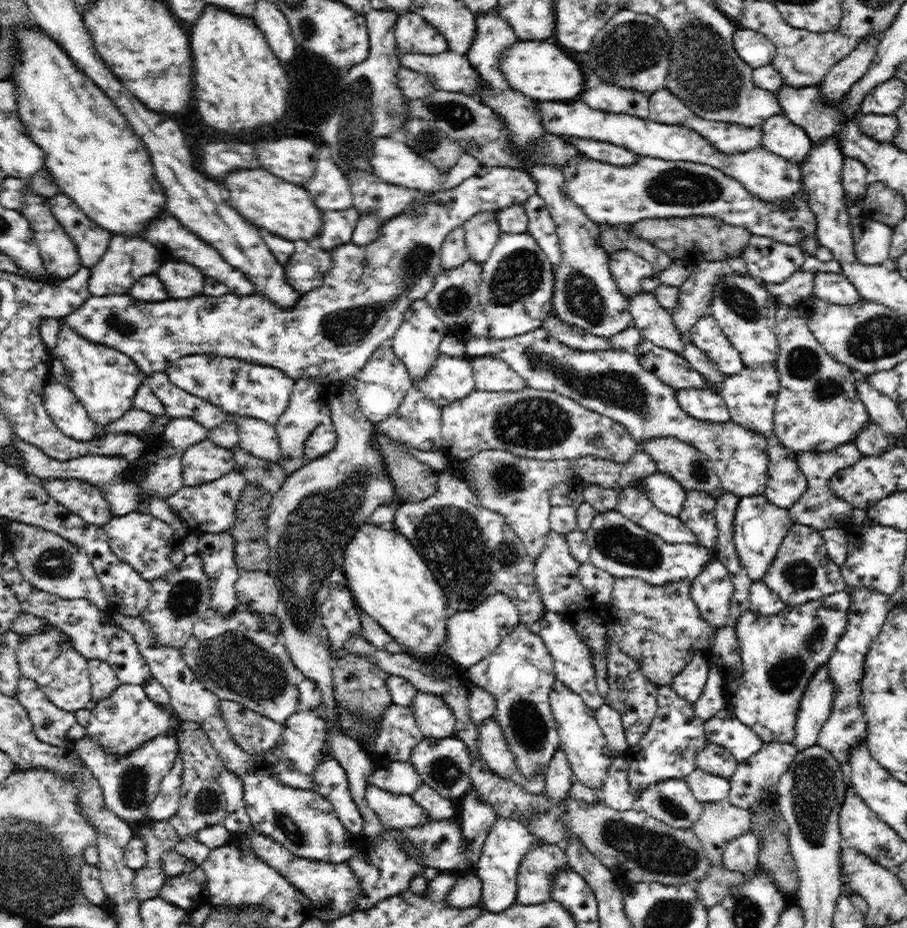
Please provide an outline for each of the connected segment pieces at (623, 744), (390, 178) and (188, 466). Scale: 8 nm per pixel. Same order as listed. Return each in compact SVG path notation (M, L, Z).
M603 703L600 708L595 709L595 719L606 737L607 745L617 755L624 755L629 744L624 734L620 713Z
M382 136L382 138L378 138L374 142L370 163L373 173L383 182L404 188L413 188L420 192L435 193L436 191L440 191L442 183L445 181L445 174L440 173L432 162L422 158L405 143L397 142L388 136Z
M208 438L188 448L182 464L182 482L188 487L217 479L235 468L232 450L216 446Z

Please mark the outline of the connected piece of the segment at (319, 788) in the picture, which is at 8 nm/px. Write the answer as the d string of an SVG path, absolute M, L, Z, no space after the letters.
M326 754L324 760L316 766L312 790L329 800L338 819L348 832L357 836L361 834L364 821L362 821L360 809L356 807L350 795L346 772L331 754Z

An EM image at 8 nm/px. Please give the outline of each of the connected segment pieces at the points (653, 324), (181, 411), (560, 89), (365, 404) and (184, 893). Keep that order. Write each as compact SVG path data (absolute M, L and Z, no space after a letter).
M638 292L629 300L629 312L634 319L634 327L643 339L666 349L682 354L687 344L677 331L670 310L658 305L653 292Z
M165 373L151 375L145 380L145 384L160 399L165 414L172 419L191 418L207 429L216 428L227 419L228 414L219 406L178 388L170 383Z
M518 40L510 48L506 48L502 52L500 65L502 69L502 75L506 77L508 85L514 90L520 91L527 98L533 99L536 102L540 101L553 101L553 102L562 102L569 103L579 100L578 94L582 94L584 90L584 76L578 68L578 64L568 58L558 46L550 44L548 41L544 40Z
M381 346L372 354L372 358L370 358L369 362L366 362L364 368L355 376L357 382L352 392L356 395L360 411L373 424L384 422L386 418L390 418L396 412L398 406L402 404L406 392L413 386L408 370L398 359L398 356L394 354L393 349L381 349Z
M202 868L169 877L166 884L160 889L159 897L180 908L192 911L198 906L210 904L210 895L207 892L207 876Z

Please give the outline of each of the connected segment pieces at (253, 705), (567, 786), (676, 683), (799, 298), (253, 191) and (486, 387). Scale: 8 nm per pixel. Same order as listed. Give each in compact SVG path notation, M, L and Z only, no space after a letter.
M240 608L234 609L227 617L216 609L205 610L200 620L194 623L192 636L180 649L187 665L197 674L198 680L210 692L217 693L221 700L233 700L243 704L280 724L300 710L299 688L296 685L300 671L294 666L281 639L262 627L258 615L250 611L240 611Z
M558 747L545 771L545 793L560 804L571 794L574 778L562 747Z
M701 651L673 678L670 685L678 696L692 704L701 697L709 675L708 661L708 651Z
M801 269L796 271L794 274L791 274L786 280L783 280L781 283L766 283L758 281L758 283L762 283L763 287L769 292L770 297L772 299L776 299L778 303L786 304L786 305L795 305L796 303L804 302L810 298L813 298L813 278L814 273L812 271L802 271Z
M266 169L234 170L224 176L223 185L229 190L228 205L232 205L242 217L260 230L265 229L284 240L306 240L314 244L322 228L323 211L316 206L310 193L301 186L290 184Z
M475 357L469 359L476 391L506 392L519 391L526 387L526 381L508 364L495 357Z

